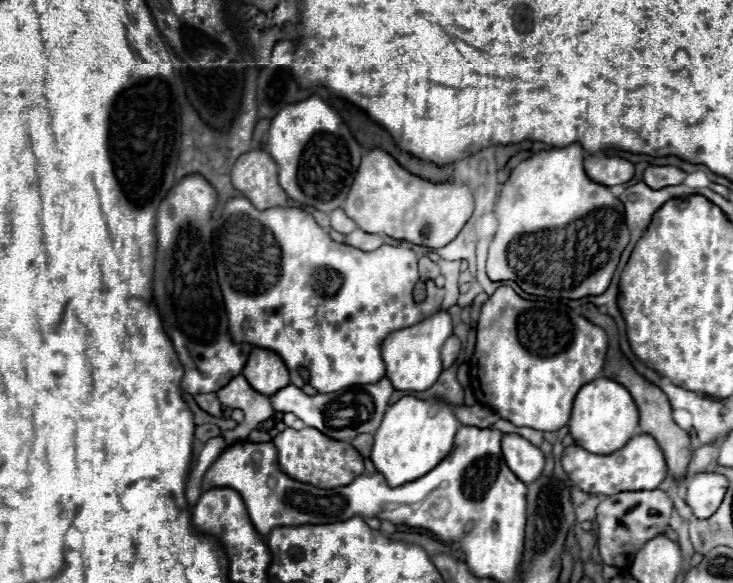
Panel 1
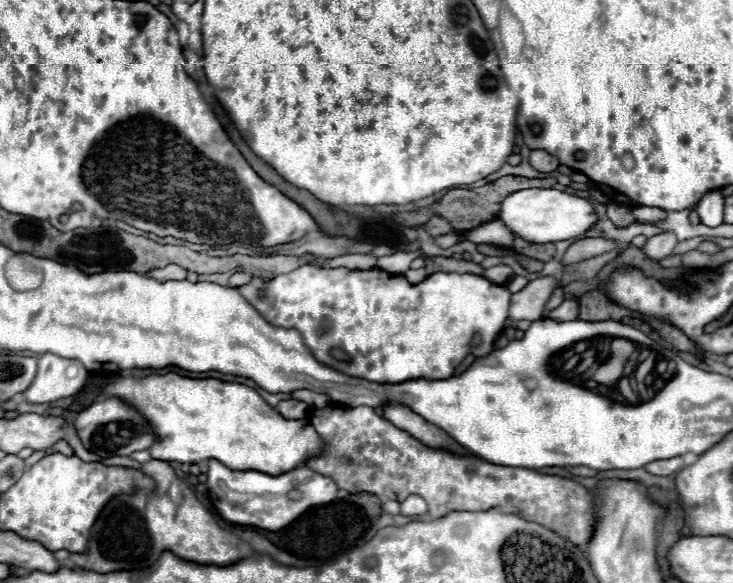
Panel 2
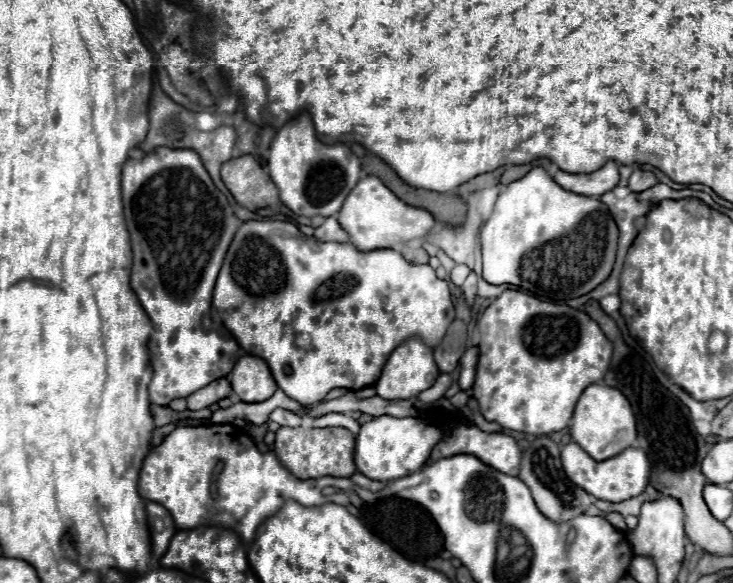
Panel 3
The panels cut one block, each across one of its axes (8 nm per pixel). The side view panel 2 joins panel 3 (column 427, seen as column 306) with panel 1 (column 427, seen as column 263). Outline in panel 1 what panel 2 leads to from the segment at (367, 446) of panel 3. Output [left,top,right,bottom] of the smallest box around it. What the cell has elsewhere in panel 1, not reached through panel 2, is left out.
[370,396,460,486]

